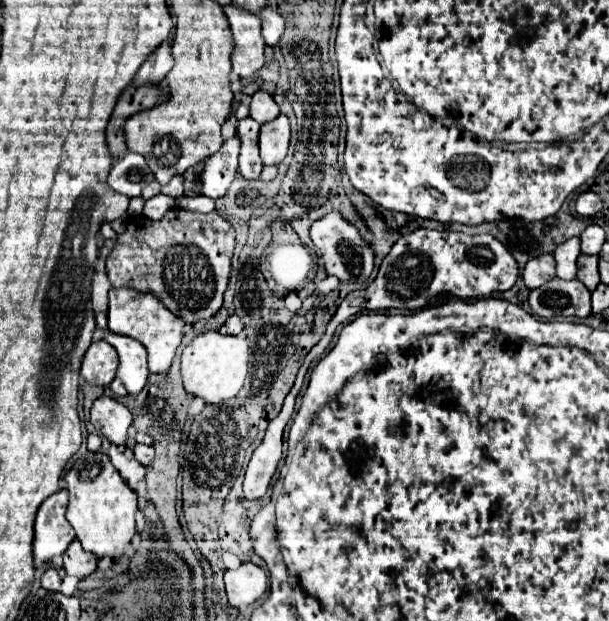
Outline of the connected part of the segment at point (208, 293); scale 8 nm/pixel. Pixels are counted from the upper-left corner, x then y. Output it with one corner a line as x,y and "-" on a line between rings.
171,209
161,221
151,221
147,217
133,217
127,229
119,235
117,247
109,253
105,269
113,287
129,287
139,293
153,293
171,313
175,313
183,323
197,323
211,319
223,305
223,293
231,275
231,257
235,247
235,229
217,213
203,215
199,211

